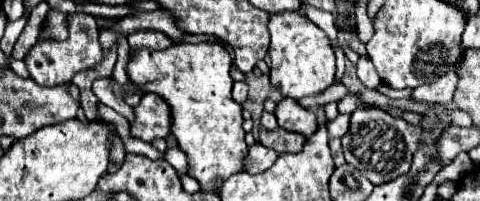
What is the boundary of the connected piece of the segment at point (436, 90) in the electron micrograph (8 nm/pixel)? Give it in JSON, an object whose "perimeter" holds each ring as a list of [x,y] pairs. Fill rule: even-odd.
{"perimeter":[[[452,68],[444,76],[440,76],[436,82],[426,84],[426,86],[418,86],[412,92],[412,100],[414,102],[424,102],[424,104],[450,102],[452,94],[456,90],[456,82],[458,82],[458,74],[456,74],[456,68]]]}

